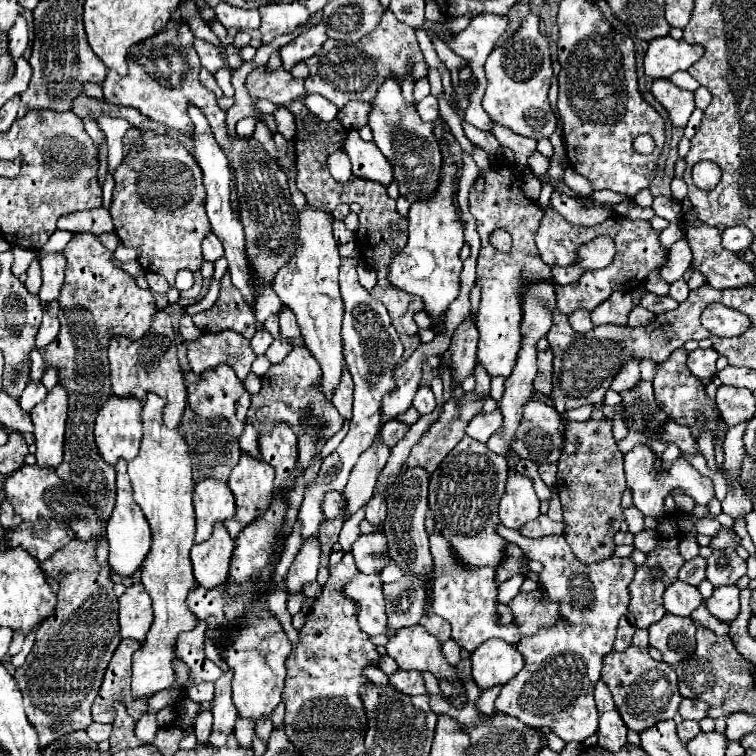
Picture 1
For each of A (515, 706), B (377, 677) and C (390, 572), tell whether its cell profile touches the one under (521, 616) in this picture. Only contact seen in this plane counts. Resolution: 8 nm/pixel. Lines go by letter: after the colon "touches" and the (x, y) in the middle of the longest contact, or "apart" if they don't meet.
A: touches (557, 612)
B: apart
C: apart

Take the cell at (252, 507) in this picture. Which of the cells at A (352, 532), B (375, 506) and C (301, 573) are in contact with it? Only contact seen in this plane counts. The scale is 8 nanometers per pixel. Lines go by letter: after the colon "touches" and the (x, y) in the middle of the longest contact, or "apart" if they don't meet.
A: apart
B: apart
C: apart

